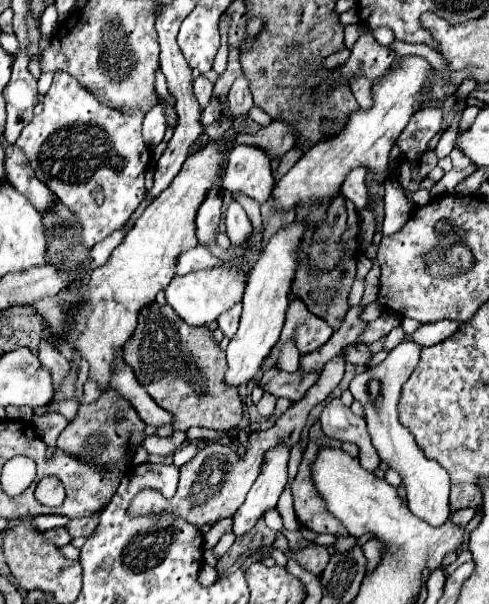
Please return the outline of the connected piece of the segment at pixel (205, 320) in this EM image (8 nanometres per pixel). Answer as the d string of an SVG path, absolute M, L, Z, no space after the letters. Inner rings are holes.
M252 231L252 235L250 235L250 239L246 243L246 249L242 251L242 255L232 253L234 257L226 259L220 267L198 271L198 273L188 273L184 277L174 277L170 281L170 285L164 289L166 301L172 305L172 309L188 325L200 327L200 325L214 323L224 311L228 311L230 307L234 307L236 303L242 301L246 277L248 277L248 271L252 269L252 263L246 259L246 253L256 253L260 247L262 247L262 233L260 231Z

